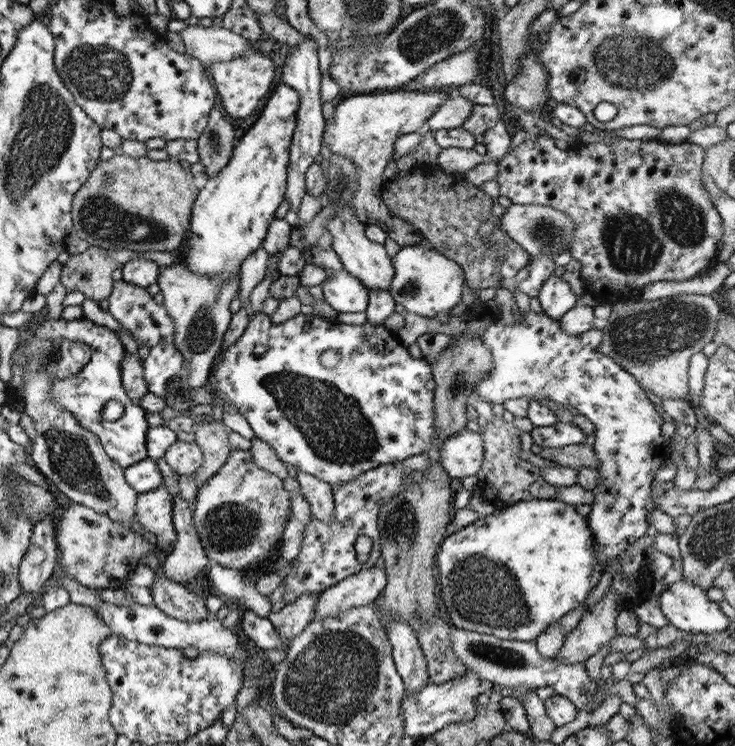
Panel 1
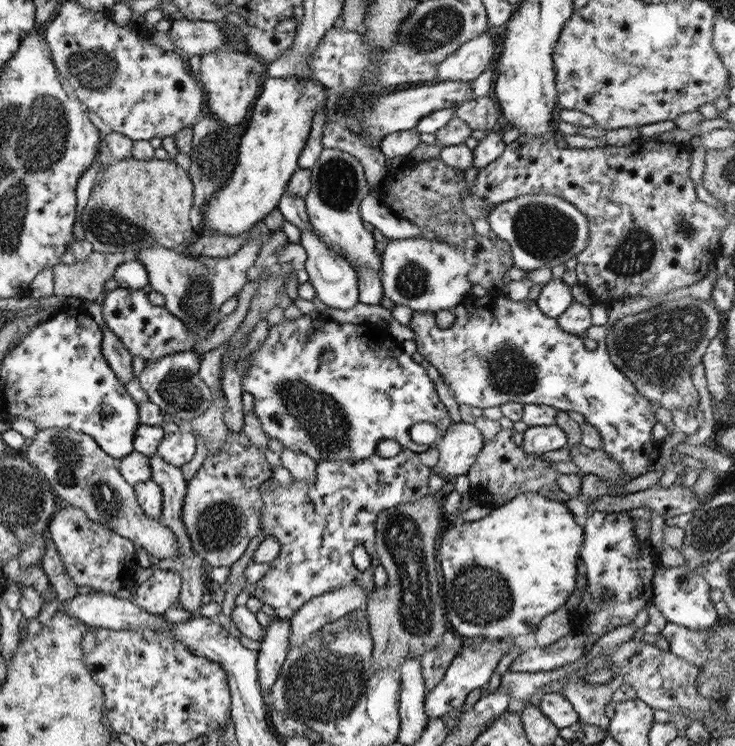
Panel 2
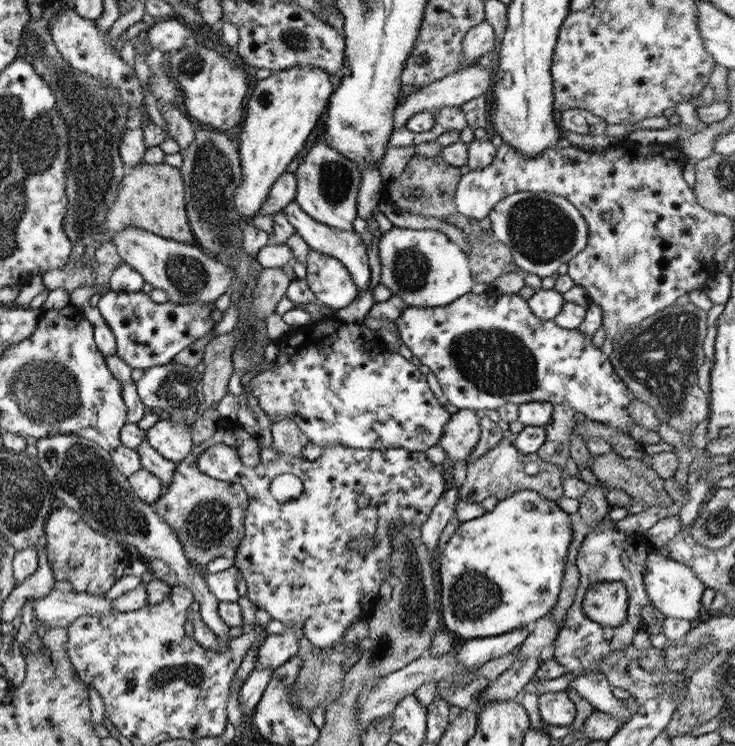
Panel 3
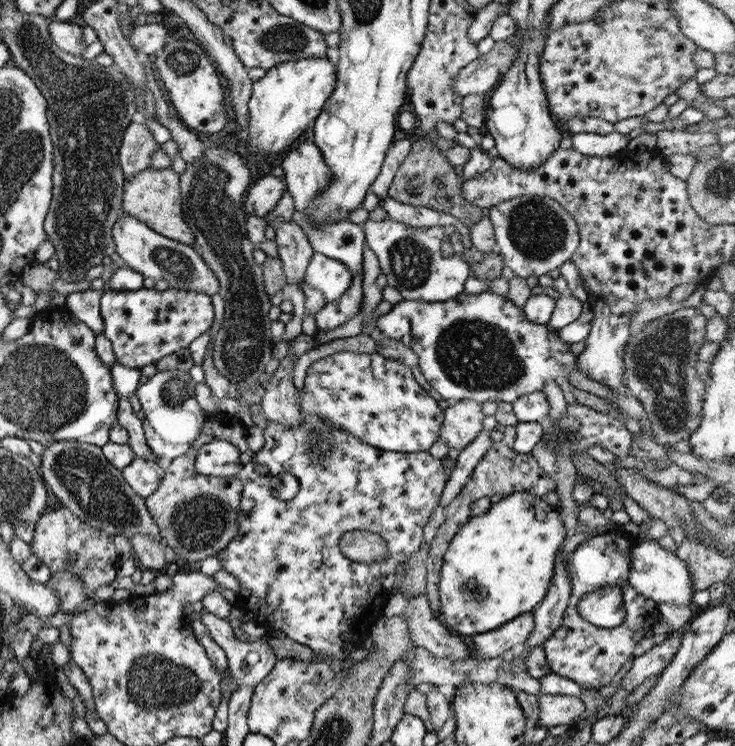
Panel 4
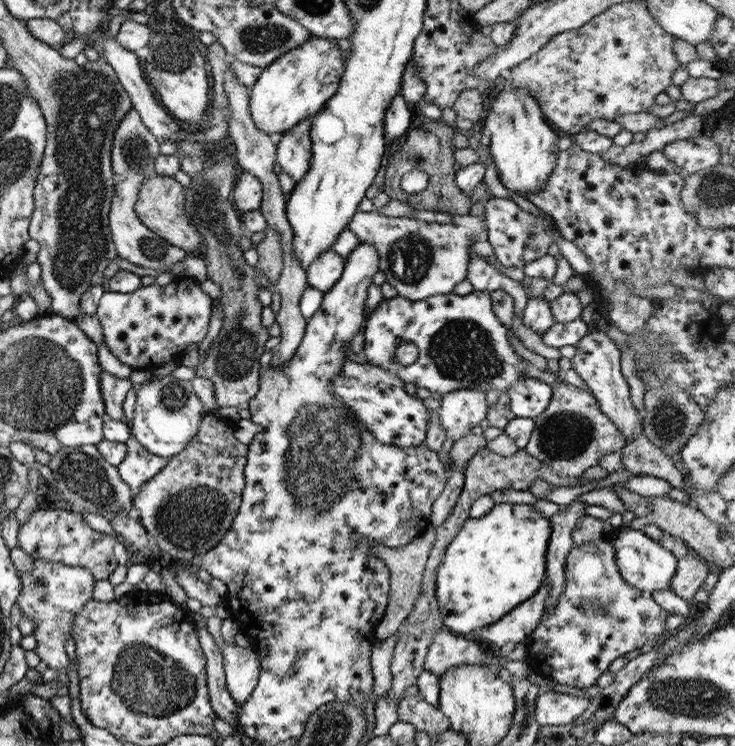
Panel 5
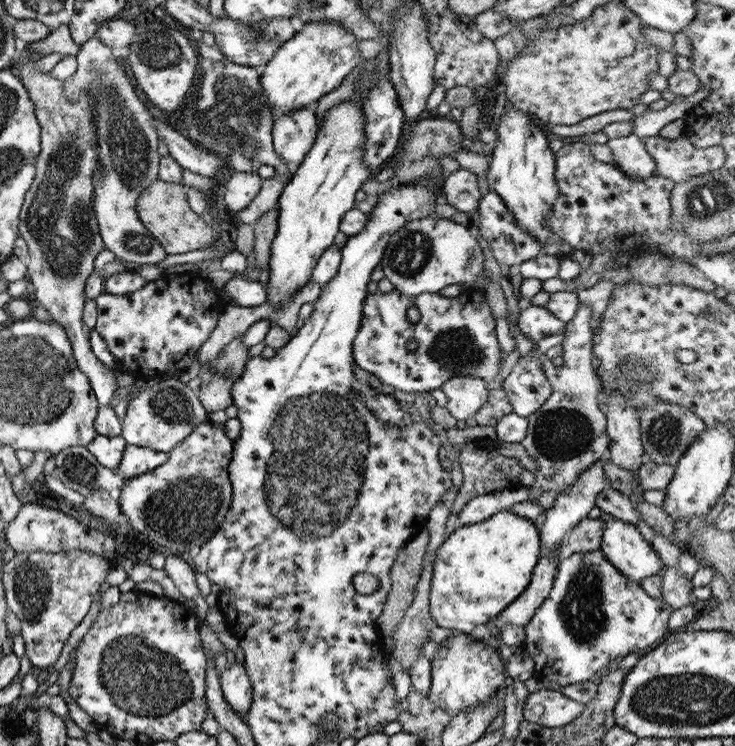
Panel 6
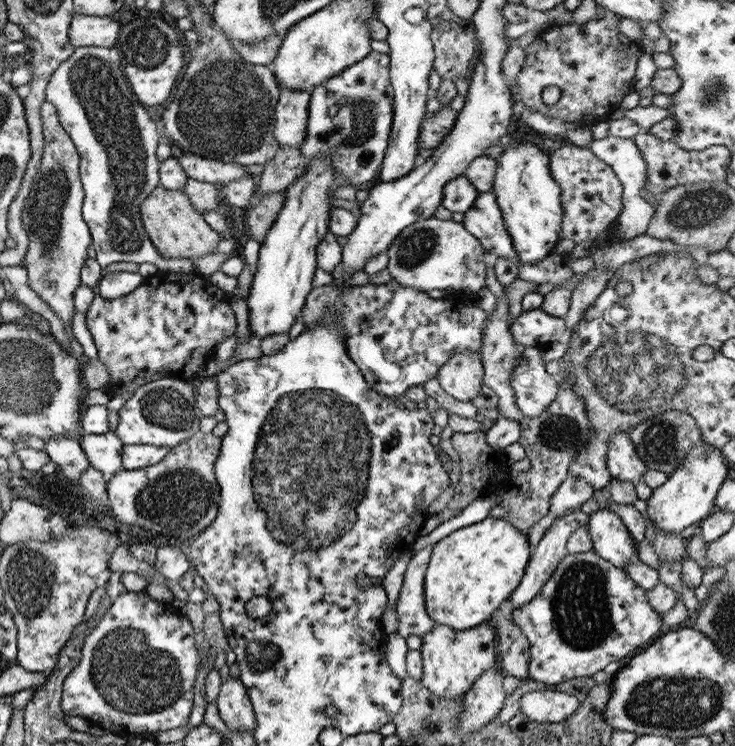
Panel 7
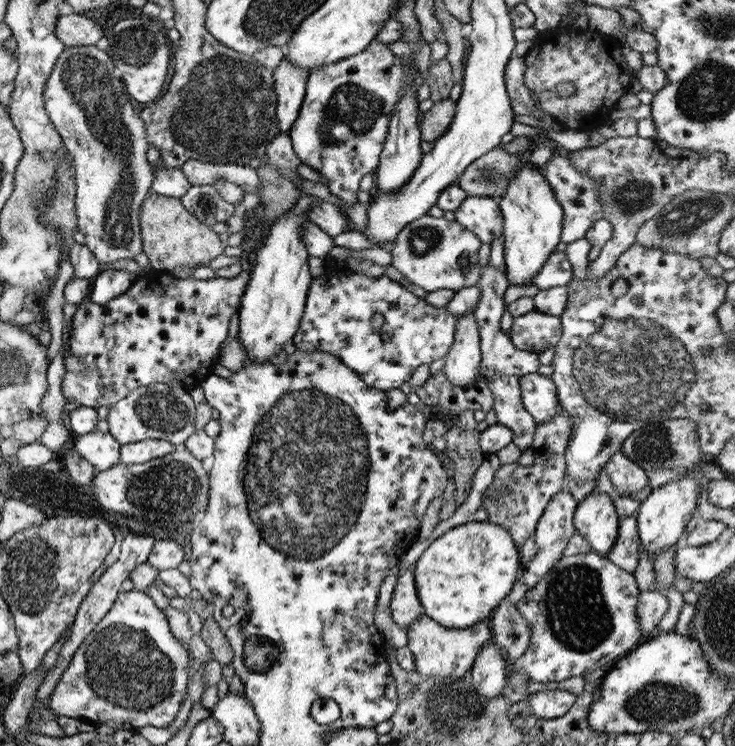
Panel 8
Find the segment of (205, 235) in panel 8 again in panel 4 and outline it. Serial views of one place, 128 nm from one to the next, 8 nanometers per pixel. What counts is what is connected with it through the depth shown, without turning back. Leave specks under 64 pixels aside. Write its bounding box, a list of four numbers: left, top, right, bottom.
[120,167,194,245]

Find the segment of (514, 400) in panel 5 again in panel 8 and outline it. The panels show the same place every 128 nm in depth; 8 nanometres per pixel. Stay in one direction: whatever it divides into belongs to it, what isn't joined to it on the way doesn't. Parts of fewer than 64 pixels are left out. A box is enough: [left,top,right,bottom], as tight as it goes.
[518,372,558,424]

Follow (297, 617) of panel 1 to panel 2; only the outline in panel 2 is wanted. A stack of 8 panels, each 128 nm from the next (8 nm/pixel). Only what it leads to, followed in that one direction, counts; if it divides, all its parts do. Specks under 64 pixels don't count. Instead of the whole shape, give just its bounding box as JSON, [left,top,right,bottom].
[255,618,290,693]

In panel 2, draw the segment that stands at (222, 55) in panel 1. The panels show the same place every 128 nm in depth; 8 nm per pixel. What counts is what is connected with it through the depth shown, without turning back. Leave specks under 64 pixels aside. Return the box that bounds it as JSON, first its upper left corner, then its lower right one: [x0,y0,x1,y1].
[167,17,226,55]

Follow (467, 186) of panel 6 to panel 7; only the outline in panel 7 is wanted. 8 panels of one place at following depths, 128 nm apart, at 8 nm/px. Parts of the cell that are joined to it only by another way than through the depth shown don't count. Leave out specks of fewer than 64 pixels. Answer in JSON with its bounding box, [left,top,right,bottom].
[440,174,478,213]

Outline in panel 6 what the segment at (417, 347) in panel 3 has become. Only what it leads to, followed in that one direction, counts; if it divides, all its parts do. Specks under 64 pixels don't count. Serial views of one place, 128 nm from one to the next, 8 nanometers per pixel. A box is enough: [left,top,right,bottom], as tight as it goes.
[352,290,503,392]

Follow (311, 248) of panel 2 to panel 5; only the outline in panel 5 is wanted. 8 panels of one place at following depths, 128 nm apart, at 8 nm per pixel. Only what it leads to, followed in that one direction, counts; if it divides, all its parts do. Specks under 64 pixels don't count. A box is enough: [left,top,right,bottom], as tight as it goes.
[306,249,344,293]

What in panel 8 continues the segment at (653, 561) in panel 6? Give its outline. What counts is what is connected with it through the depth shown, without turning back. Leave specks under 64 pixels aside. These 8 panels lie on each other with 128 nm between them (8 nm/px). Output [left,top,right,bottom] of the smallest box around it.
[573,488,619,556]

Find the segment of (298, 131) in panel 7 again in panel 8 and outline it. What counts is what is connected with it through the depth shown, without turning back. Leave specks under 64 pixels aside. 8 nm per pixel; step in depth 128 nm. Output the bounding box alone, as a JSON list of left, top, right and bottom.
[272,57,307,134]

